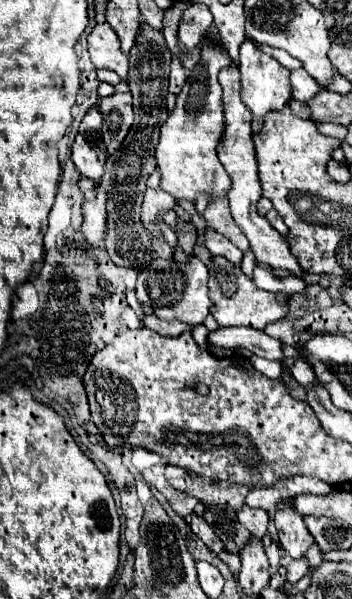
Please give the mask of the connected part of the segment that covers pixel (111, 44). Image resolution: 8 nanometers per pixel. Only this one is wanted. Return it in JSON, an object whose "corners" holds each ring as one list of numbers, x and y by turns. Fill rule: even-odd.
{"corners":[[97,24,93,32,87,38,89,44,89,56,95,68,109,68,121,76,123,82,127,82,127,56,119,50,119,38,115,36,113,28,105,24]]}

